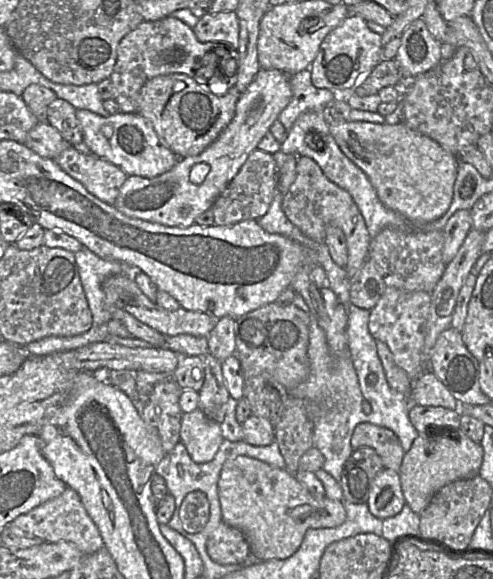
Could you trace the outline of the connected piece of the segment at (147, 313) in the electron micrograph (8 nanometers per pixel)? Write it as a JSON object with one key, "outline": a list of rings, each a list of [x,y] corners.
{"outline":[[[120,274],[108,276],[103,280],[101,286],[108,303],[111,306],[116,306],[117,308],[129,313],[140,322],[165,336],[190,334],[193,336],[207,337],[215,327],[218,320],[218,318],[209,314],[186,310],[182,307],[174,311],[166,310],[158,304],[150,301],[135,284],[133,279],[127,275]]]}

